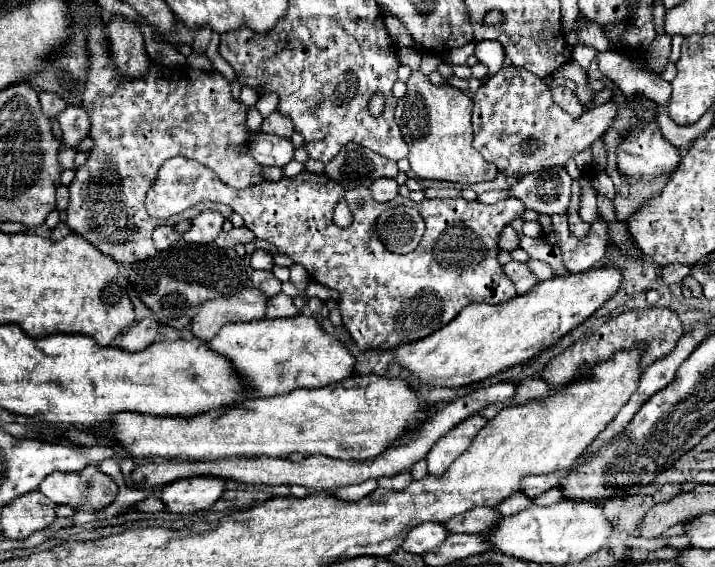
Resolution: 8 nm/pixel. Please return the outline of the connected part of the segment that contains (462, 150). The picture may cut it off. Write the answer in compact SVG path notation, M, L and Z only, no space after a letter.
M413 72L407 80L407 94L399 100L395 108L395 122L399 124L405 142L409 144L411 170L419 178L447 180L457 184L475 184L483 180L493 180L497 176L495 164L489 164L473 150L473 128L471 128L473 100L449 86L435 86L423 72Z

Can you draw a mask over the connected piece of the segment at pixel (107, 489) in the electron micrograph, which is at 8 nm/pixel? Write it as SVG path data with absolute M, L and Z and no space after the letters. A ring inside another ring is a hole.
M91 466L83 472L55 472L39 484L39 492L57 504L67 504L75 510L99 512L117 496L117 484L97 466Z

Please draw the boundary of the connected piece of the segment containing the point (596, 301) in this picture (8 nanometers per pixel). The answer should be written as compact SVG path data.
M597 264L597 266L593 266L585 272L577 272L577 274L553 276L549 280L537 282L535 288L531 288L531 292L527 292L523 296L515 296L511 302L503 302L499 306L471 304L471 306L463 308L463 312L459 312L459 316L455 320L451 320L451 324L443 326L439 332L433 332L431 336L411 342L411 344L397 346L397 348L393 348L393 354L403 368L407 368L415 376L419 376L431 388L443 388L443 386L457 388L457 386L475 384L475 382L481 382L497 372L511 368L511 366L527 364L541 350L553 346L557 340L561 340L573 328L583 324L589 316L593 316L603 306L603 302L607 302L619 290L621 278L623 278L623 274L619 274L619 270L615 266L607 266L607 264Z

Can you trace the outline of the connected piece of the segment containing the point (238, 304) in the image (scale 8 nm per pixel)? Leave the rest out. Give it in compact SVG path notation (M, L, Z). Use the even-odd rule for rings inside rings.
M245 288L239 294L219 298L219 300L207 300L203 308L195 314L195 320L191 320L191 332L203 342L213 340L221 326L227 322L249 322L249 320L261 320L267 310L267 296L263 292L257 292L255 288Z

